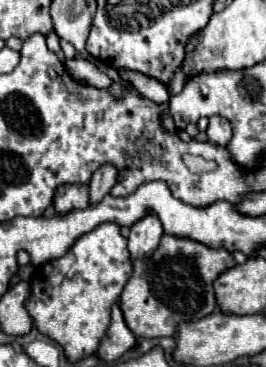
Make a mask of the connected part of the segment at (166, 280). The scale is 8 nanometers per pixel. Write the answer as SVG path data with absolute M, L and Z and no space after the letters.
M165 233L151 257L135 261L135 271L121 293L127 327L137 337L171 337L179 323L211 315L219 307L213 281L231 267L235 267L235 259L227 249L213 249L189 237Z

